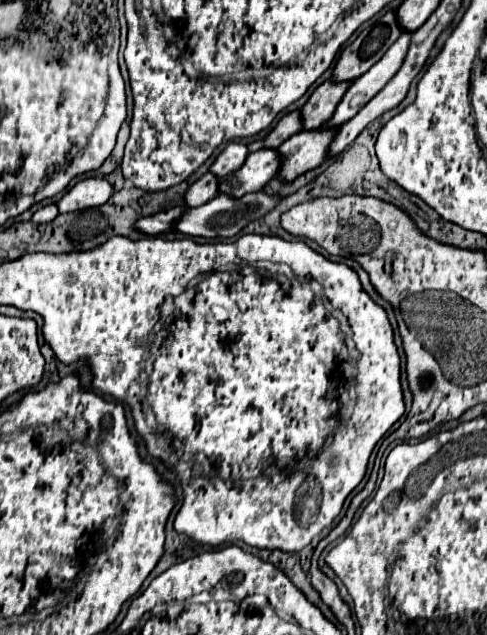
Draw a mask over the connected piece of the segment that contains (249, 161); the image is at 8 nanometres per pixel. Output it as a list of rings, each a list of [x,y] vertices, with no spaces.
[[[277,151],[249,153],[245,163],[241,165],[241,169],[237,169],[237,173],[235,173],[241,179],[241,187],[231,197],[239,199],[247,193],[261,191],[265,187],[265,183],[275,177],[277,171],[279,171]]]

